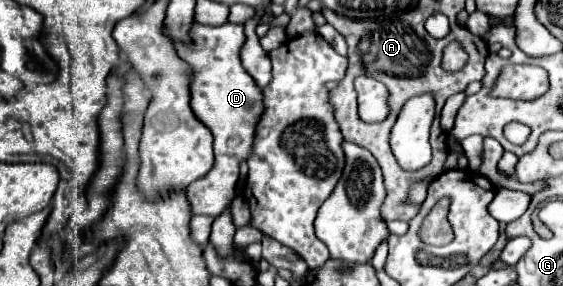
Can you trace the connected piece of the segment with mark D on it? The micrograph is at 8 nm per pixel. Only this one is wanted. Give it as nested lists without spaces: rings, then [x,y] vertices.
[[[201,23],[193,25],[193,47],[181,47],[181,43],[175,43],[177,53],[181,55],[181,59],[187,59],[187,63],[193,67],[195,75],[193,75],[193,99],[191,99],[191,107],[193,113],[197,115],[197,119],[201,123],[205,123],[213,137],[215,137],[215,167],[209,171],[209,175],[205,175],[205,179],[199,179],[195,183],[191,183],[185,193],[191,205],[193,213],[199,215],[211,215],[217,217],[217,213],[221,213],[225,209],[225,205],[231,201],[233,195],[233,183],[237,183],[239,179],[239,163],[249,159],[249,155],[253,153],[253,139],[255,139],[255,127],[265,111],[265,103],[263,103],[263,89],[255,83],[255,79],[241,67],[241,59],[239,59],[239,51],[245,43],[245,33],[243,33],[243,25],[233,25],[233,23],[225,23],[221,27],[207,27]]]

